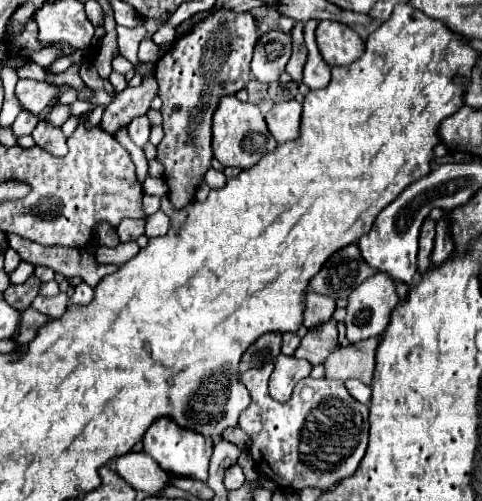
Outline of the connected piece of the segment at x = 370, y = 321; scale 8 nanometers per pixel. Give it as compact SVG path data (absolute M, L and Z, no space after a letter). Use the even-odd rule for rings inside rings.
M382 272L364 280L348 296L346 306L346 338L360 342L380 336L390 320L392 308L398 304L394 280Z

